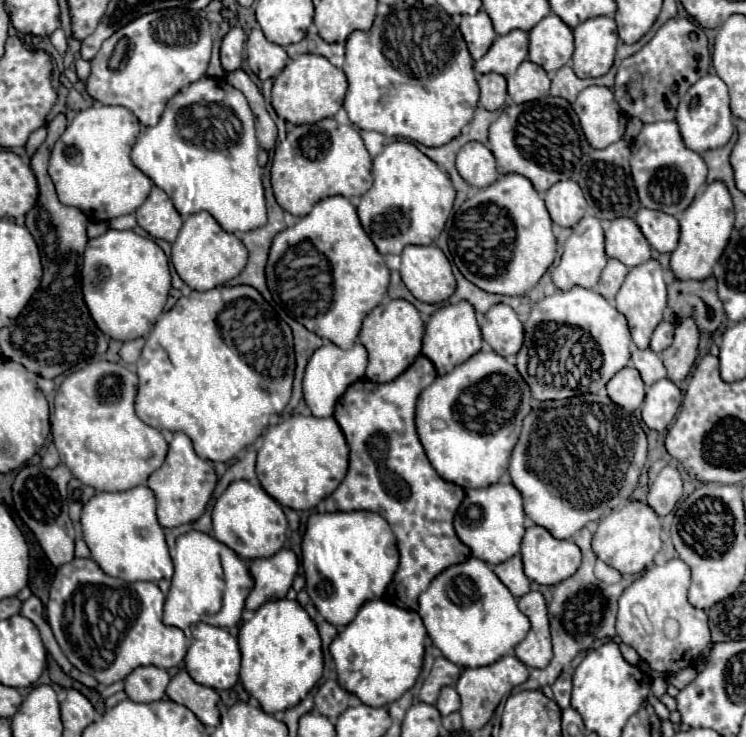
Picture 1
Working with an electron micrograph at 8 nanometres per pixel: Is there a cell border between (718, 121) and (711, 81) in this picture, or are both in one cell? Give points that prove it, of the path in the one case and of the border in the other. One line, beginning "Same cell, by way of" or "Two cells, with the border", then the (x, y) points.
Same cell, by way of (720, 85)

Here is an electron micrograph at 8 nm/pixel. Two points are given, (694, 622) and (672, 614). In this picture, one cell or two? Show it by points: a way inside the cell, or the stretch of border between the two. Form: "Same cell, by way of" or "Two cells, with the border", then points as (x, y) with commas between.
Same cell, by way of (683, 617)

